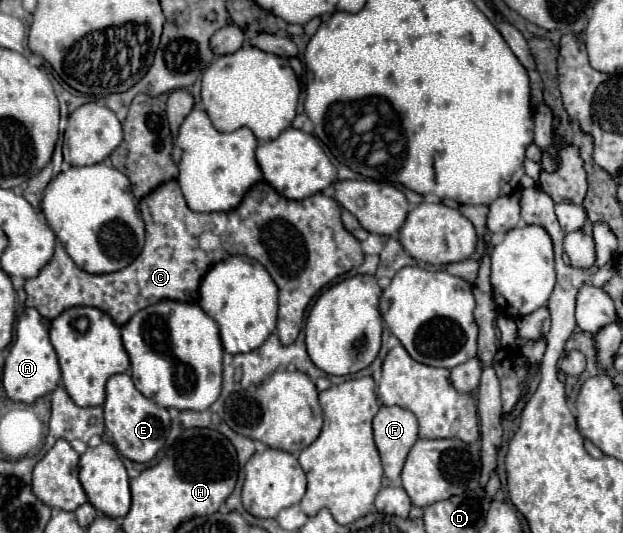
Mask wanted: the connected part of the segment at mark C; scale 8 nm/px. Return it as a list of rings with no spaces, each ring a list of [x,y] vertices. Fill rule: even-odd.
[[[168,180],[140,200],[140,214],[146,224],[146,244],[132,264],[120,272],[88,274],[82,268],[76,268],[64,246],[56,242],[52,260],[38,272],[38,276],[26,280],[26,306],[36,308],[48,320],[54,320],[70,306],[94,306],[122,326],[138,310],[156,304],[158,300],[196,304],[198,284],[204,272],[226,254],[246,254],[270,272],[280,290],[278,338],[288,346],[302,328],[304,310],[312,296],[336,276],[346,274],[364,260],[360,242],[344,228],[340,206],[334,198],[318,192],[304,200],[288,200],[264,180],[254,184],[244,200],[230,212],[192,212],[178,182]],[[202,232],[220,236],[220,250],[204,252],[198,244]]]

